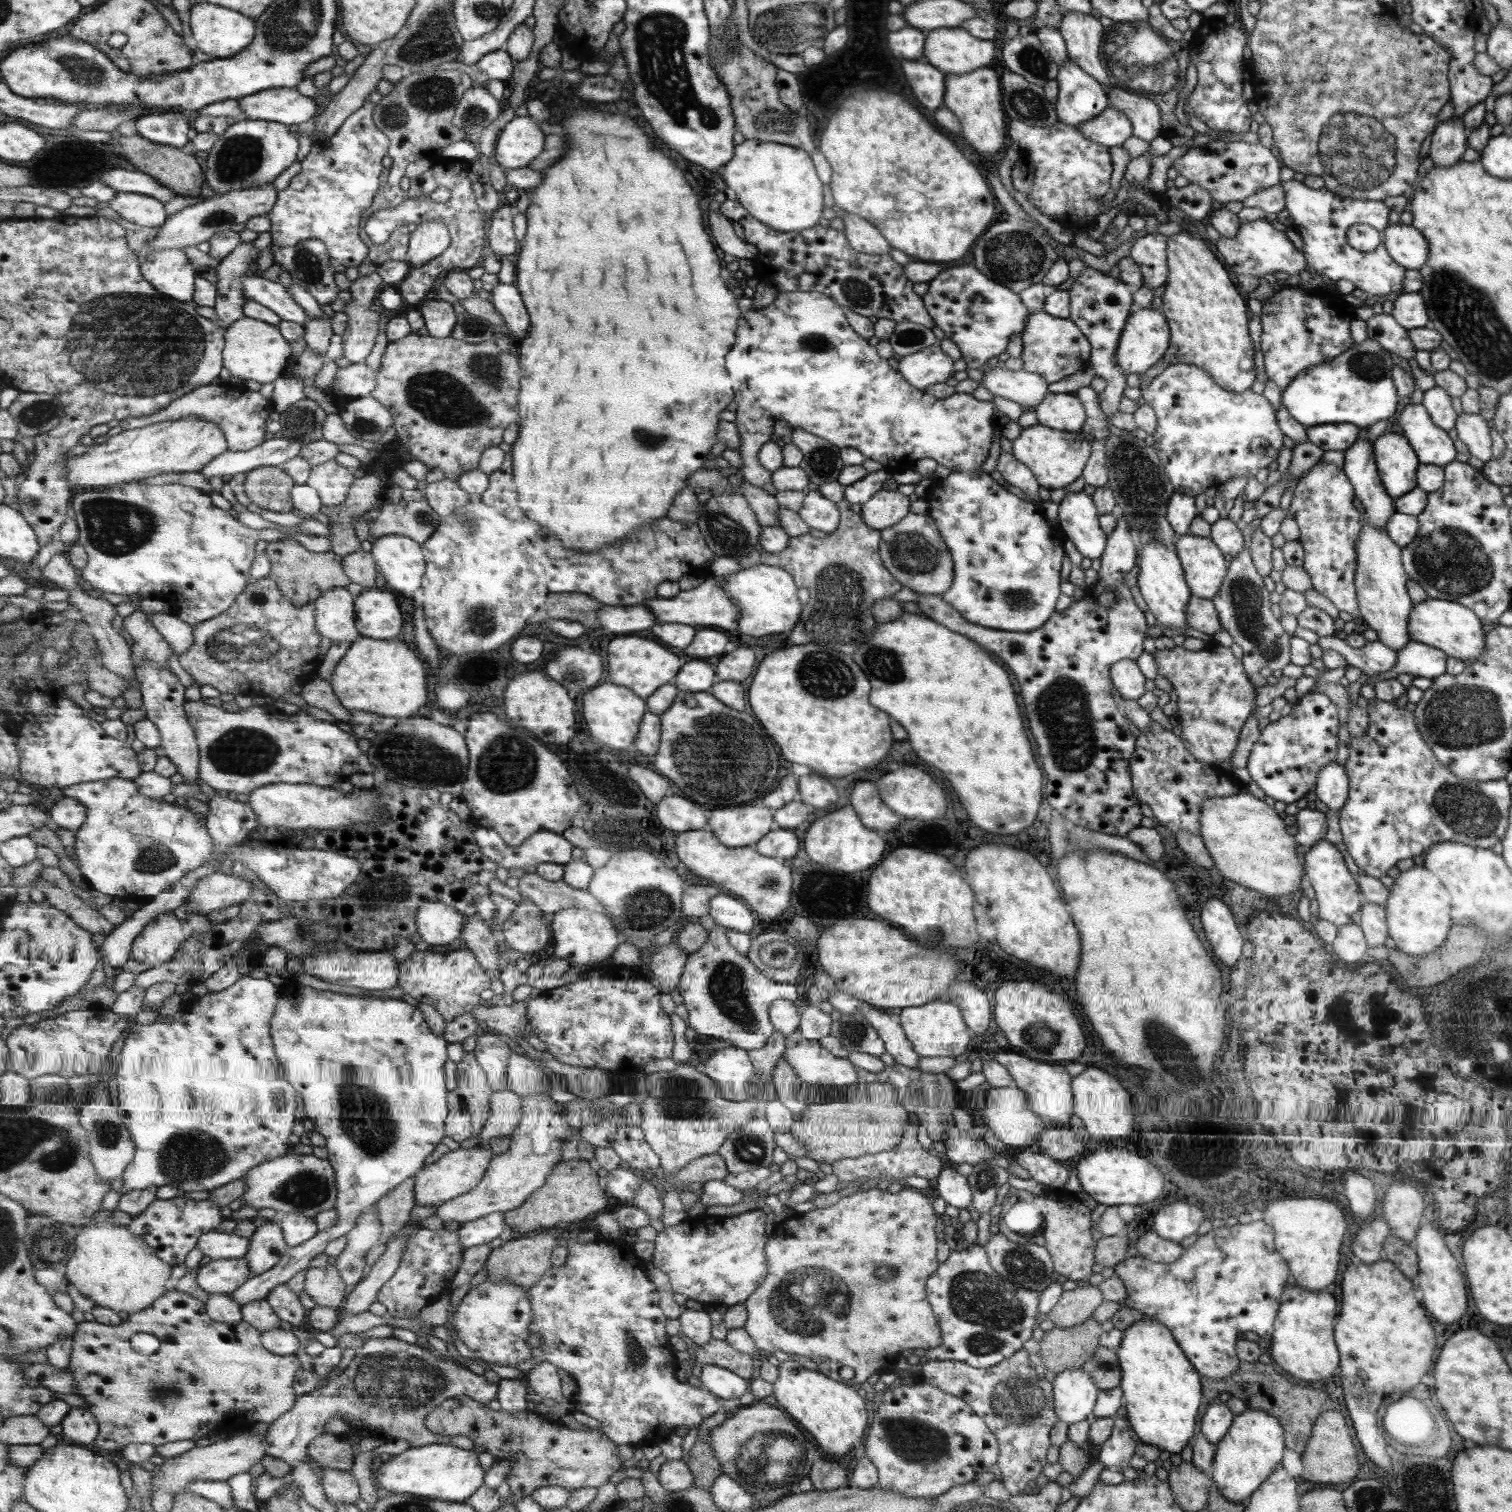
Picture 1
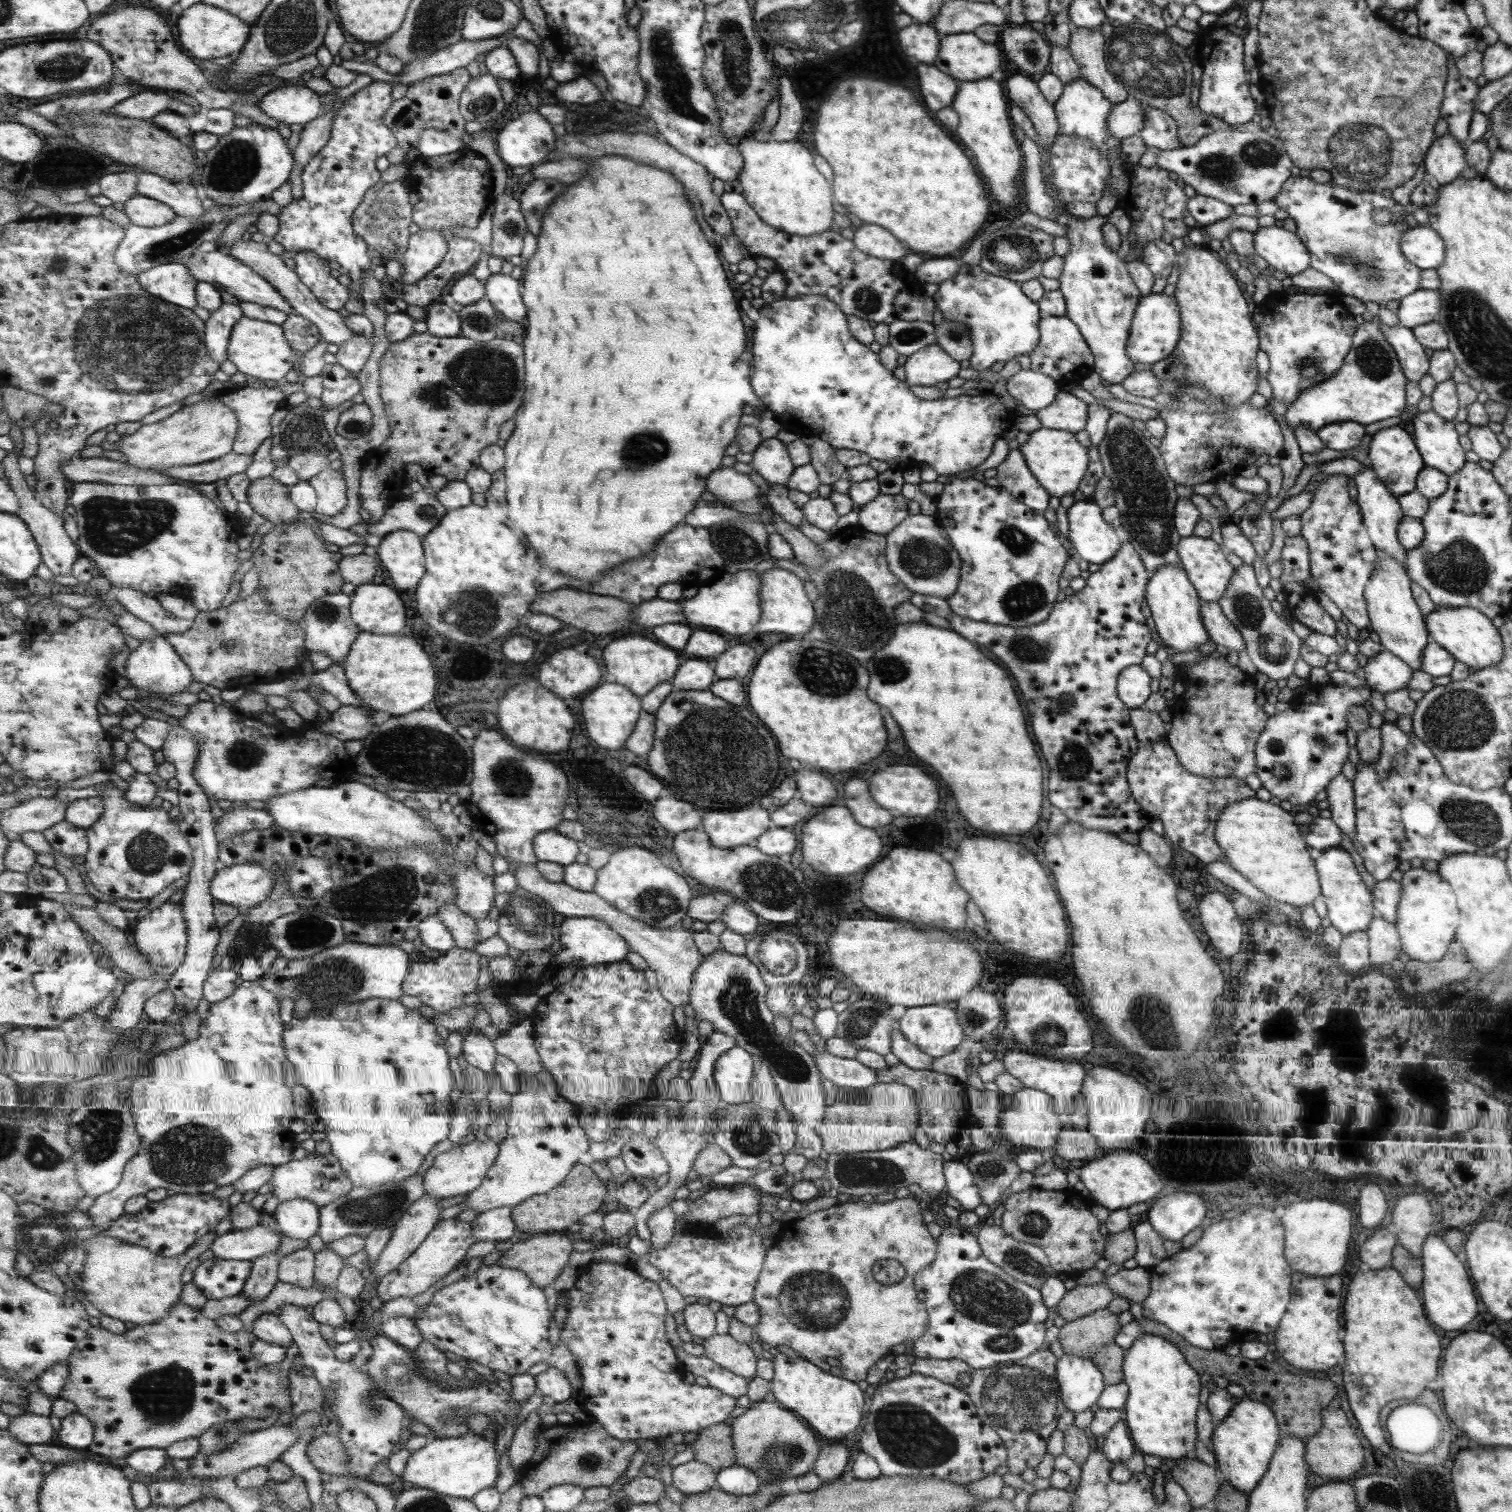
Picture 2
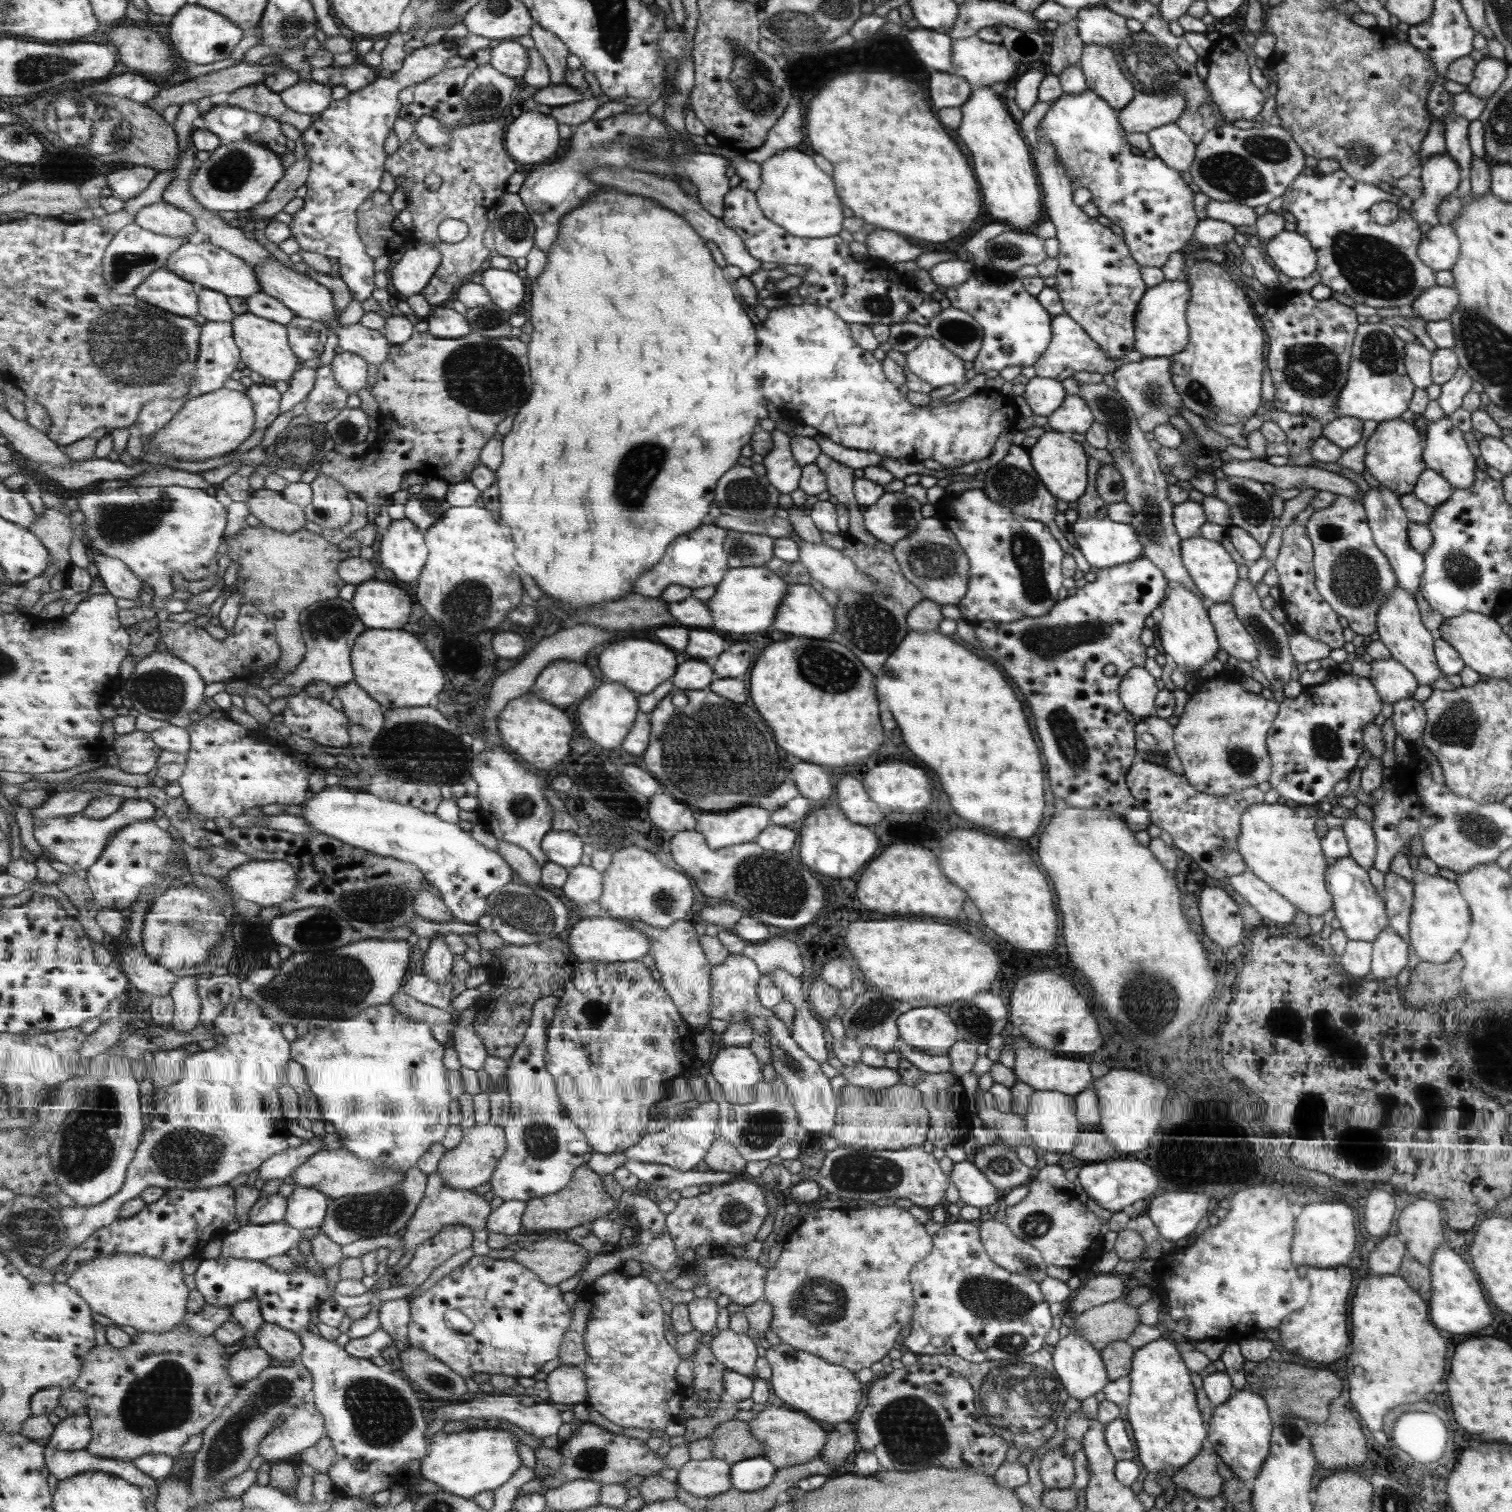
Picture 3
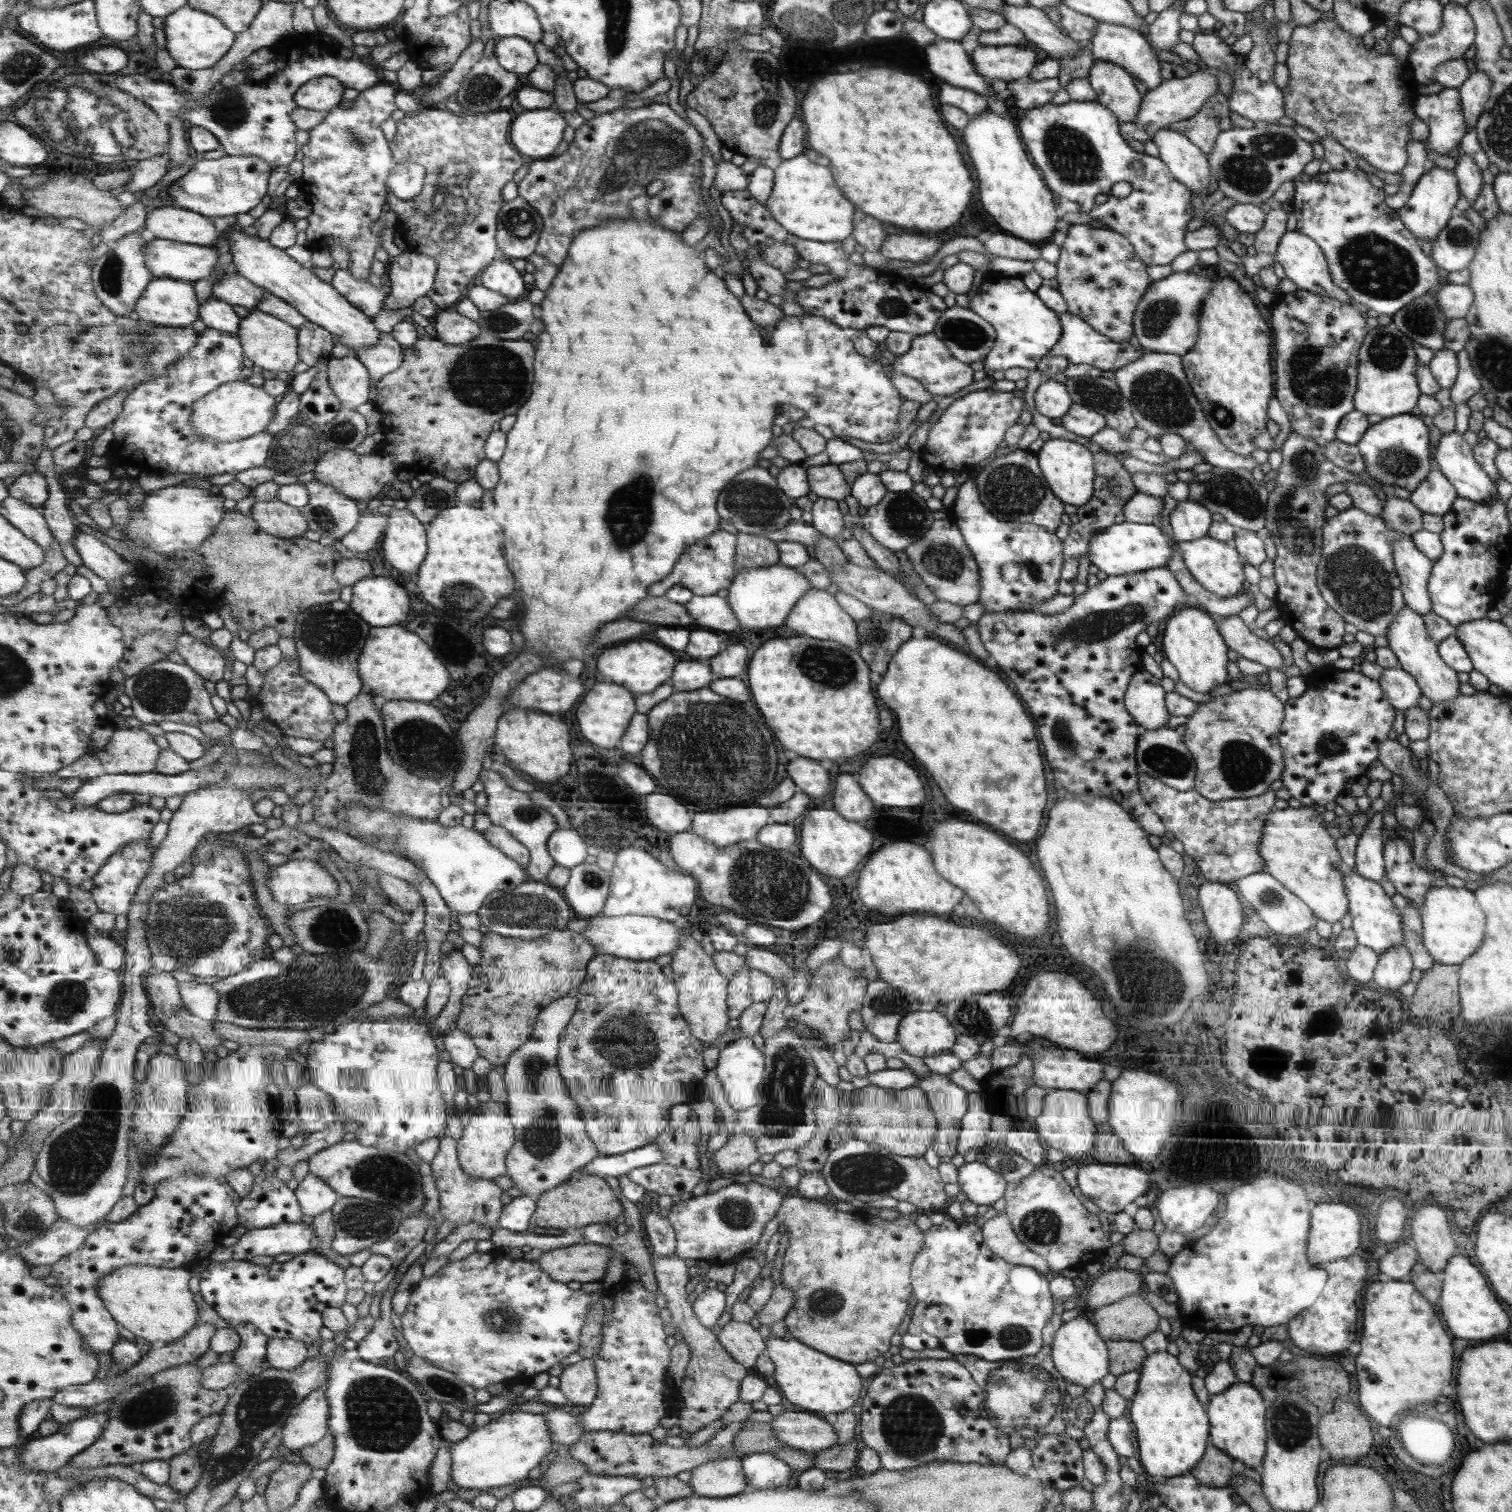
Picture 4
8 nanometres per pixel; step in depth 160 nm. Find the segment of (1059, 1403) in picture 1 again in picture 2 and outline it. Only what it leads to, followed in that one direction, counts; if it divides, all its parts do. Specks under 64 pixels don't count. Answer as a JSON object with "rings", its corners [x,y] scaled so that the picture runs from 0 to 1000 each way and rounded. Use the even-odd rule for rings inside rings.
{"rings":[[[703,896],[698,899],[698,906],[705,933],[714,935],[726,927],[731,915],[728,905],[720,898]]]}

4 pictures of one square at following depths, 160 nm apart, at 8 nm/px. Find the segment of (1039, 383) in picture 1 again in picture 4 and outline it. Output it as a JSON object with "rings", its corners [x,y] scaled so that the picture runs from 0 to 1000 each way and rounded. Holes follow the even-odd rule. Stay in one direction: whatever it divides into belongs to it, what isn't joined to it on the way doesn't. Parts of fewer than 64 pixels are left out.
{"rings":[[[690,251],[684,259],[685,271],[694,277],[703,275],[708,267],[705,255],[696,251]]]}

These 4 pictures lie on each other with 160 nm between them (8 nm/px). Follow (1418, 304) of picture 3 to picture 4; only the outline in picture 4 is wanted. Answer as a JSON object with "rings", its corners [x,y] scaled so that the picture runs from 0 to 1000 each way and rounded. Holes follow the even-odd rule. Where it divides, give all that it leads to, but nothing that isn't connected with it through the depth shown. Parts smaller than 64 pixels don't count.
{"rings":[[[954,188],[953,190],[948,192],[948,198],[950,198],[951,204],[953,204],[956,212],[968,210],[972,202],[974,198],[974,192],[970,188]]]}

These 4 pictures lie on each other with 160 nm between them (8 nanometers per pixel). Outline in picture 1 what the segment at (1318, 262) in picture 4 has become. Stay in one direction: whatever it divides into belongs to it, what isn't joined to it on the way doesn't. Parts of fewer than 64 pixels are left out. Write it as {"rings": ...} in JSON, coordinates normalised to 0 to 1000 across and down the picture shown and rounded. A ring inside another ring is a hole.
{"rings":[[[837,144],[826,146],[819,149],[815,157],[806,157],[804,165],[808,168],[809,173],[814,177],[814,180],[825,181],[830,184],[843,183],[858,183],[864,176],[864,171],[860,166],[858,167],[849,153],[845,153],[842,149],[837,147]]]}

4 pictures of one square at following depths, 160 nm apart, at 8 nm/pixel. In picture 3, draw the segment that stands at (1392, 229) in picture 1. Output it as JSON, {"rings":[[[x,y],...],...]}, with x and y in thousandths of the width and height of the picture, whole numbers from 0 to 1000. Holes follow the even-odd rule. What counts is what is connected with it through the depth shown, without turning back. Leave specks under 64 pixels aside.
{"rings":[[[947,149],[939,157],[937,167],[940,174],[950,181],[959,179],[965,167],[964,157],[958,149]]]}

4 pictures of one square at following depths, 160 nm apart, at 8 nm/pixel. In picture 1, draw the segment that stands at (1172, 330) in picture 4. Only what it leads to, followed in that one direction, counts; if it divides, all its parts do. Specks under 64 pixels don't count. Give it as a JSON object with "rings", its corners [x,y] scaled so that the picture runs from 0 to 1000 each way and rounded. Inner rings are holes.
{"rings":[[[749,204],[742,217],[739,231],[737,233],[737,241],[744,247],[756,247],[769,237],[774,229],[774,219],[771,208],[765,204]]]}

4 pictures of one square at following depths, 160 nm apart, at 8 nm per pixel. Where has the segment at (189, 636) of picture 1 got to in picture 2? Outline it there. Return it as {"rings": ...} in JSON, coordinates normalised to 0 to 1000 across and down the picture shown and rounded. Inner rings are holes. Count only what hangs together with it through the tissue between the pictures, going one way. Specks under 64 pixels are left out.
{"rings":[[[84,388],[73,389],[77,394],[77,397],[86,406],[99,412],[105,420],[110,421],[114,418],[121,419],[126,417],[129,413],[129,411],[113,407],[104,395],[99,395],[95,392]]]}

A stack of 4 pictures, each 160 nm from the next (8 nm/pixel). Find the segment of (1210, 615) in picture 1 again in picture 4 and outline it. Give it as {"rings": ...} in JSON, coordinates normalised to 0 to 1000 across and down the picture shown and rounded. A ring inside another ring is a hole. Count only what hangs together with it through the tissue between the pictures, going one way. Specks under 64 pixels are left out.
{"rings":[[[812,407],[804,410],[808,423],[821,435],[831,438],[837,442],[850,442],[846,431],[838,425],[829,420],[819,407]]]}

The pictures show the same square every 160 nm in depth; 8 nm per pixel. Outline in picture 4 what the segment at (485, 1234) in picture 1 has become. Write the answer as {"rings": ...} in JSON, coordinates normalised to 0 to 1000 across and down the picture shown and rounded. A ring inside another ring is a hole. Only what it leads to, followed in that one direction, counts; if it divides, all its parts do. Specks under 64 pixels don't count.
{"rings":[[[347,790],[341,792],[334,797],[329,811],[339,815],[349,815],[355,798],[356,794],[353,792]]]}

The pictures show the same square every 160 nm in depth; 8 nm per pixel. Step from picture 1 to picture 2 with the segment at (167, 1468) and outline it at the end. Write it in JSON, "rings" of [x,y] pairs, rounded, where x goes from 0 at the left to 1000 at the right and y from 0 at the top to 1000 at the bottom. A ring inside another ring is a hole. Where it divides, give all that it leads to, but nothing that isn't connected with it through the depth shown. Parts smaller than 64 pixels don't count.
{"rings":[[[182,943],[177,944],[175,946],[171,945],[161,949],[155,955],[153,955],[147,959],[147,960],[142,961],[141,963],[137,963],[136,961],[132,961],[130,964],[126,964],[126,971],[124,972],[128,976],[144,976],[149,977],[151,976],[157,976],[160,974],[166,972],[167,971],[171,970],[178,970],[183,966],[186,966],[189,959],[195,955],[195,953],[198,951],[197,947],[194,947],[194,944],[190,943]]]}

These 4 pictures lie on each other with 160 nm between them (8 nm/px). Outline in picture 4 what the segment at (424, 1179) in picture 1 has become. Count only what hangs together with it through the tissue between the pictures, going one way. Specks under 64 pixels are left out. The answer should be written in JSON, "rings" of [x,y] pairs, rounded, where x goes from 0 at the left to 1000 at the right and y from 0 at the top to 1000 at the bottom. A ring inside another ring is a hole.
{"rings":[[[325,728],[312,735],[310,743],[303,753],[303,763],[306,774],[313,780],[327,780],[335,776],[335,765],[341,758],[342,749],[335,731]]]}

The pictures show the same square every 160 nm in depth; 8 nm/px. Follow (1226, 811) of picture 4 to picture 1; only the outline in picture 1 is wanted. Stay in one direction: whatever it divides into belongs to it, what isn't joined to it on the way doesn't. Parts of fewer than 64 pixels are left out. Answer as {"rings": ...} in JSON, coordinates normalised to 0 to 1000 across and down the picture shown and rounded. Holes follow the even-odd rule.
{"rings":[[[762,476],[759,481],[753,485],[751,497],[747,501],[750,526],[762,536],[763,542],[776,552],[777,550],[785,550],[792,552],[794,550],[792,532],[798,528],[825,524],[825,519],[815,514],[814,511],[790,502],[783,494],[778,483],[772,483]]]}

